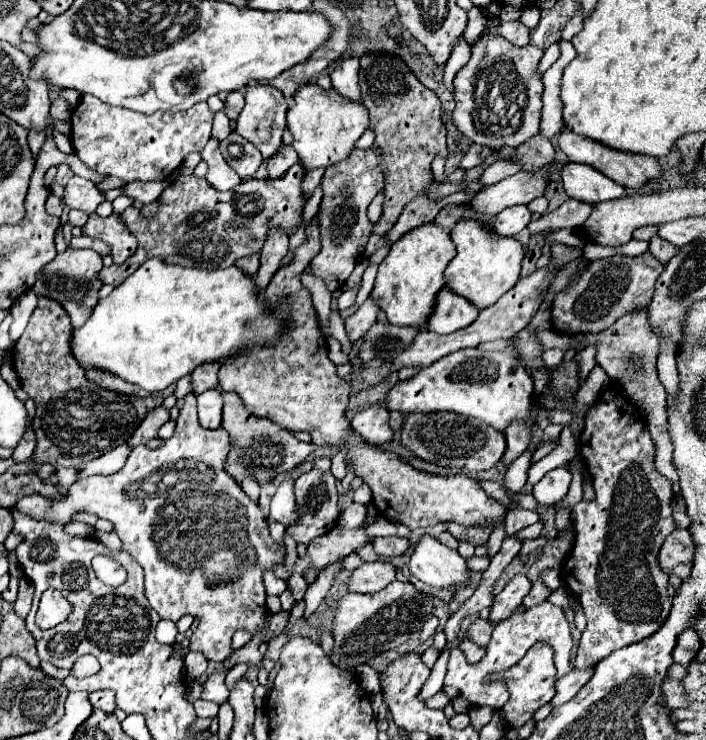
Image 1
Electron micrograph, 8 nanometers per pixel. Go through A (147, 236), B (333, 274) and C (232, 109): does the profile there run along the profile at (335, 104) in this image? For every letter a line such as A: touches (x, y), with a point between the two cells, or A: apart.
A: touches (302, 167)
B: touches (342, 160)
C: apart

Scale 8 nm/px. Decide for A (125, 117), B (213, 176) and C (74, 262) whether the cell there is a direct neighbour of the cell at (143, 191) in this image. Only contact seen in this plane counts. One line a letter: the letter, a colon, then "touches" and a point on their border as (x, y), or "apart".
A: touches (144, 180)
B: apart
C: apart

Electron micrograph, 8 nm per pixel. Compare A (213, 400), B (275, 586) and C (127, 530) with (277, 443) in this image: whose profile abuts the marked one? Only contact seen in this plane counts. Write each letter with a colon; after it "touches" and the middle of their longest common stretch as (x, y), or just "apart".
A: touches (222, 408)
B: apart
C: touches (226, 457)

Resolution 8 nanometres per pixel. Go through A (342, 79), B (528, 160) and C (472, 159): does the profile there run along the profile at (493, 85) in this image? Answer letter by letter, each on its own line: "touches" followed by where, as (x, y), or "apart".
A: apart
B: touches (528, 139)
C: touches (485, 145)

